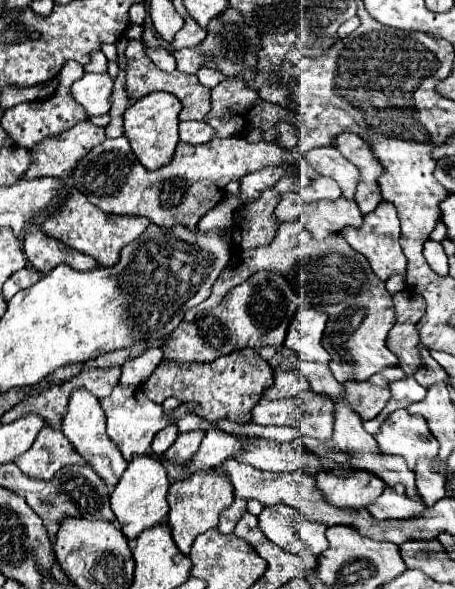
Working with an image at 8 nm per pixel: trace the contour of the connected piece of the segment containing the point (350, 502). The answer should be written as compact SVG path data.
M357 470L353 476L349 478L341 478L341 476L333 476L333 474L317 474L317 488L321 490L321 494L325 496L325 500L333 506L347 506L347 508L367 508L369 504L373 504L373 500L377 496L381 496L385 484L365 472L365 470Z

